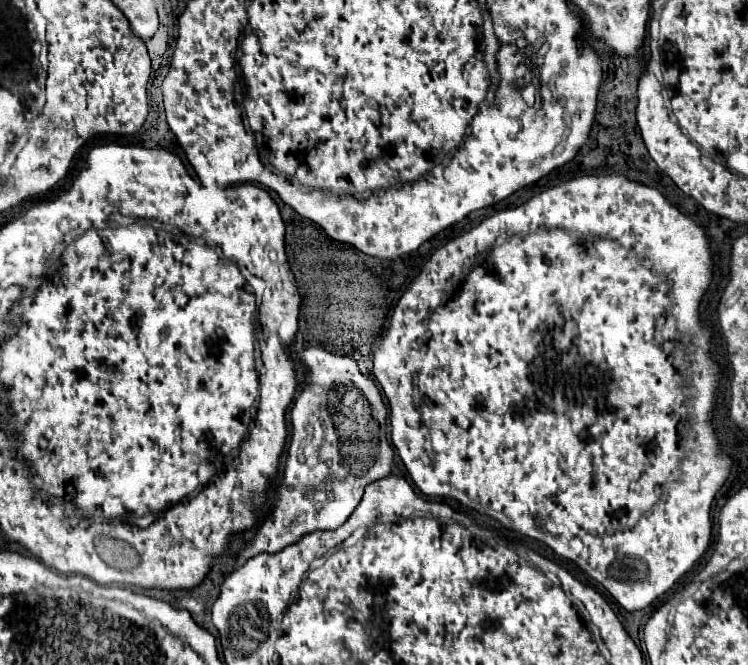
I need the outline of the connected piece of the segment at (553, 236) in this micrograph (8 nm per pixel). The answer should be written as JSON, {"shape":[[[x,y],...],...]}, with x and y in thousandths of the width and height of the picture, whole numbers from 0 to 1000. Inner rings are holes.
{"shape":[[[811,262],[811,265],[777,263],[777,268],[766,268],[761,274],[745,277],[739,283],[723,289],[721,295],[713,295],[702,307],[667,317],[659,325],[651,326],[640,340],[627,346],[624,352],[598,364],[592,373],[587,373],[574,388],[574,394],[566,400],[563,412],[549,424],[549,430],[541,436],[541,442],[531,454],[531,460],[525,466],[523,487],[509,511],[509,520],[499,532],[499,547],[501,547],[499,562],[501,562],[504,574],[509,577],[515,595],[520,602],[520,614],[523,614],[523,662],[525,662],[536,692],[541,695],[544,710],[547,710],[549,722],[555,725],[555,731],[571,746],[608,749],[616,758],[622,758],[638,770],[654,773],[656,779],[667,782],[672,791],[678,791],[683,797],[691,797],[707,809],[729,815],[747,836],[766,842],[790,869],[803,875],[811,884],[811,890],[825,902],[825,908],[830,908],[836,917],[849,920],[849,917],[865,914],[878,896],[892,890],[905,875],[905,869],[910,869],[916,860],[921,860],[926,854],[926,848],[945,827],[948,809],[951,809],[951,779],[948,779],[951,755],[953,755],[959,737],[972,722],[975,704],[977,704],[977,689],[964,683],[961,662],[956,659],[956,650],[948,638],[951,611],[953,611],[956,586],[959,586],[959,568],[963,567],[965,558],[964,549],[952,538],[952,501],[949,496],[943,496],[932,478],[932,460],[934,460],[934,451],[937,451],[940,439],[945,436],[948,424],[951,424],[951,382],[948,382],[948,367],[945,367],[943,349],[926,331],[921,331],[916,322],[910,322],[902,310],[897,310],[878,283],[868,283],[854,274],[838,271],[833,265],[822,265],[822,262]]]}

